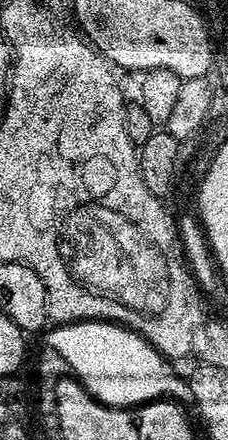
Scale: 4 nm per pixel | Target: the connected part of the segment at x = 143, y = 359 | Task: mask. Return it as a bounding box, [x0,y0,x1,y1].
[46,321,195,407]

